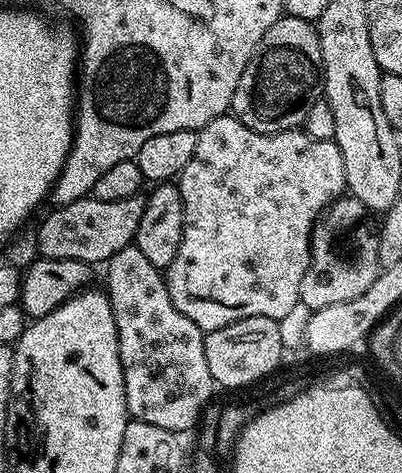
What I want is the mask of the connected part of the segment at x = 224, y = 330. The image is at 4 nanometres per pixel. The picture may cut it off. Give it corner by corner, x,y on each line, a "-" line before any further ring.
269,317
238,319
226,327
218,327
218,331
205,333
204,350
213,382
219,388
221,385
224,389
236,389
236,391
243,391
256,381
279,370
282,365
280,360
286,356
279,322

